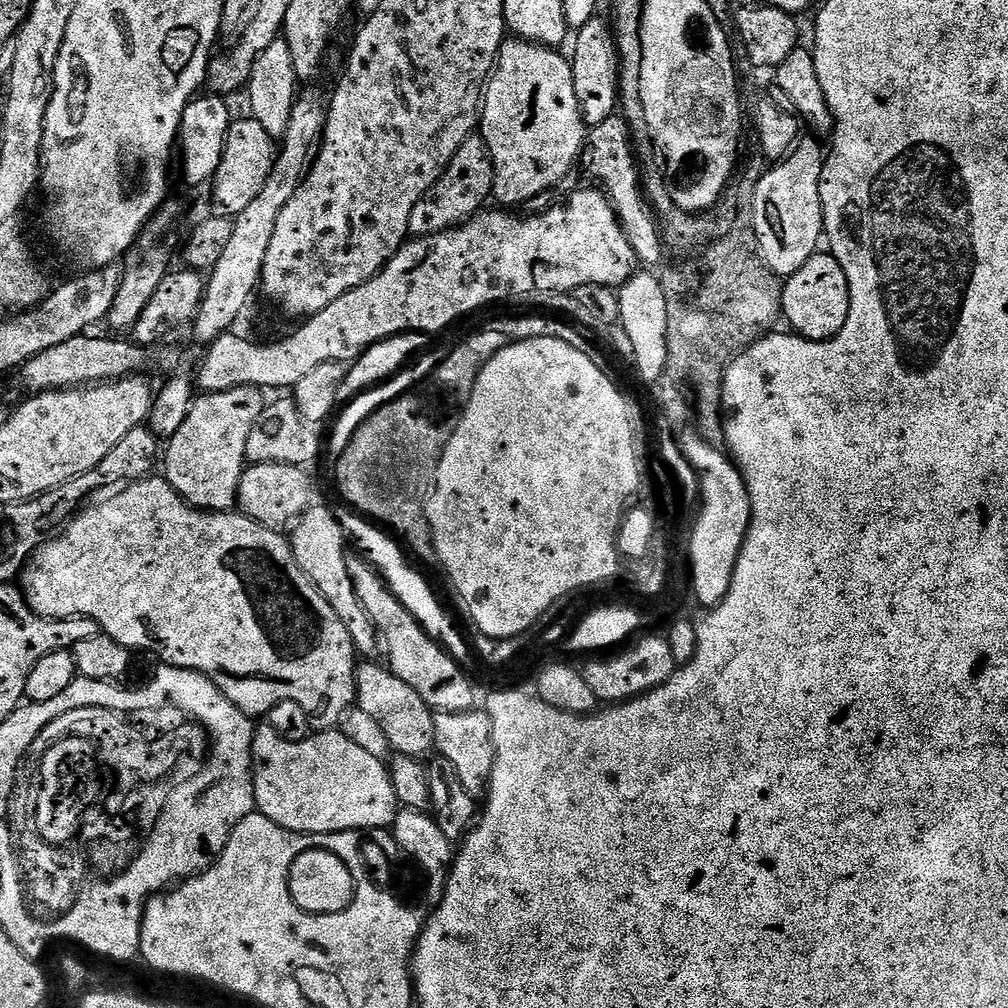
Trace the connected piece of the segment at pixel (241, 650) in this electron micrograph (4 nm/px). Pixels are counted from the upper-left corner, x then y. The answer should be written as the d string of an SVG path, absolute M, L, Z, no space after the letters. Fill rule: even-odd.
M149 474L141 480L133 480L120 490L117 496L102 501L97 508L81 507L59 534L45 540L32 553L28 563L24 565L24 571L18 577L24 600L31 606L32 611L38 616L48 617L49 620L68 620L71 616L94 618L103 635L114 638L114 642L126 649L145 648L148 652L156 652L157 658L165 665L189 668L201 672L203 676L213 677L222 694L226 694L226 698L230 698L230 702L234 702L238 710L247 712L253 718L267 717L276 703L289 700L299 704L315 723L317 720L321 729L335 729L349 708L356 704L358 653L352 645L342 618L334 614L330 602L326 602L326 598L310 582L310 578L302 574L292 553L291 543L281 533L254 522L239 510L206 512L203 508L193 508L178 494L176 487L160 474Z

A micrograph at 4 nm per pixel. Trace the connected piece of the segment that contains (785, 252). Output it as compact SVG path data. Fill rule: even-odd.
M811 139L797 140L792 151L783 160L773 163L772 169L769 172L765 171L754 184L752 228L756 231L756 243L761 256L768 263L768 269L781 278L793 276L795 272L802 270L802 266L806 266L808 259L816 255L824 236L824 207L822 206L820 183L826 152L825 149L820 149L819 139Z

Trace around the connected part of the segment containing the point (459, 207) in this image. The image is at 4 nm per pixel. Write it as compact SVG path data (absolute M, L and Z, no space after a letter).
M473 134L458 146L458 154L442 174L442 178L432 187L431 192L414 206L410 214L408 230L412 236L433 236L446 227L463 222L476 215L485 207L484 199L492 196L492 159L484 137Z

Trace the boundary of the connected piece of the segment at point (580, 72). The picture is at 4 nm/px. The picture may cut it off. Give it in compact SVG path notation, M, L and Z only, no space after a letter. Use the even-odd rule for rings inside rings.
M593 18L575 33L576 49L570 52L570 63L574 74L574 94L578 94L578 106L585 125L595 126L606 122L618 108L620 99L620 58L616 55L616 38L607 19Z

